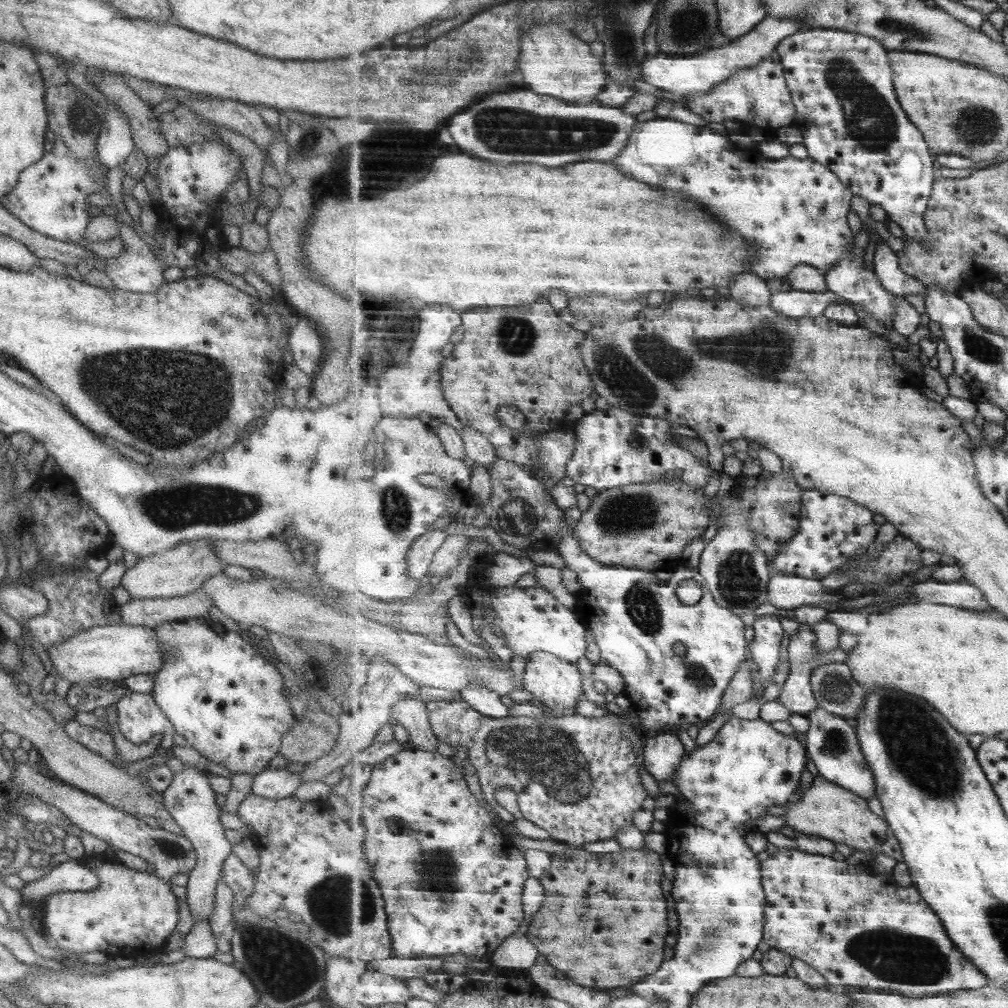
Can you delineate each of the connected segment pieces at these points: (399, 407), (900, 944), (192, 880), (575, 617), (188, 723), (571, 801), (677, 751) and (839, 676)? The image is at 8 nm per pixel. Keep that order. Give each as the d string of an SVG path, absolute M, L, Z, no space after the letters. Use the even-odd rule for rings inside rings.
M430 306L426 308L422 316L423 327L416 339L416 344L410 351L410 358L404 360L404 364L396 364L392 366L392 370L388 370L382 380L378 382L378 388L372 388L373 394L376 390L376 398L381 401L385 416L394 416L394 418L418 418L420 412L428 412L434 419L440 423L445 422L450 426L457 428L459 432L465 432L465 424L460 420L459 414L452 408L451 402L447 399L447 395L443 390L443 364L445 356L444 349L450 344L454 332L458 326L464 324L463 314L454 311L450 306Z
M785 848L763 860L763 883L767 890L767 905L765 914L767 921L765 926L766 936L764 942L770 944L773 949L781 950L790 956L801 958L823 974L830 986L835 989L845 987L858 987L877 991L888 991L903 994L904 996L922 998L932 995L941 995L958 992L959 990L977 990L991 984L987 974L976 966L964 951L955 943L955 939L948 933L948 928L944 925L943 918L928 904L923 897L921 890L915 884L909 887L897 885L892 877L882 878L872 869L868 863L858 863L857 865L848 864L846 861L836 860L831 856L812 854L798 848Z
M185 765L178 773L174 773L173 782L168 786L167 790L162 793L164 806L171 814L171 817L177 822L177 825L182 829L186 838L194 845L197 852L196 866L189 872L189 879L186 891L186 900L189 904L190 912L195 920L203 920L203 918L210 918L214 910L214 894L216 892L216 882L221 879L223 872L223 864L226 858L230 856L233 844L226 838L225 828L220 822L220 813L222 808L216 803L216 793L210 787L210 780L208 780L209 773L198 769L198 767Z
M512 585L499 588L495 594L495 625L499 634L507 639L507 644L516 655L526 662L537 652L554 654L564 661L579 665L587 657L589 640L588 627L580 619L577 611L572 611L552 591L544 587L522 588Z
M208 616L166 621L155 626L153 629L158 647L164 652L166 664L154 674L155 682L152 696L156 704L162 710L162 713L165 714L174 726L175 733L180 734L187 740L187 746L192 746L192 748L198 750L203 757L206 757L212 762L216 762L216 764L221 764L222 767L225 766L233 773L255 775L266 770L270 760L272 760L280 750L282 737L284 737L284 735L288 733L288 729L297 722L297 718L294 712L292 712L292 708L290 708L290 702L288 702L285 696L288 683L283 679L278 668L276 668L275 660L272 659L268 648L264 644L258 644L253 640L244 640L238 631L228 630L221 623L214 622Z
M466 699L430 701L429 710L431 711L431 722L432 726L435 728L435 734L438 735L440 739L450 743L452 746L462 744L469 747L469 758L473 766L478 770L478 774L481 776L481 783L486 800L489 806L496 812L496 815L507 824L516 822L516 816L514 816L512 812L506 810L504 806L498 804L496 792L498 792L498 789L501 787L516 792L524 818L537 824L540 828L547 830L552 839L562 841L563 843L570 843L572 846L576 847L583 846L583 844L590 842L600 842L616 838L621 833L621 830L636 824L636 814L638 814L640 810L644 810L644 802L651 798L650 792L648 792L648 788L646 788L646 784L644 784L644 778L642 778L642 774L640 774L640 758L638 758L638 752L636 752L636 744L634 744L630 738L626 737L626 731L638 732L639 728L634 725L628 726L628 724L624 724L623 718L618 715L609 715L606 716L606 718L600 718L600 720L598 720L598 718L588 718L588 716L582 716L582 714L579 713L567 715L562 718L489 718L478 712L478 710L475 710Z
M660 734L644 739L645 768L658 782L675 782L677 772L687 757L678 734Z
M845 663L822 666L814 672L812 684L820 707L845 719L856 719L866 709L868 690Z

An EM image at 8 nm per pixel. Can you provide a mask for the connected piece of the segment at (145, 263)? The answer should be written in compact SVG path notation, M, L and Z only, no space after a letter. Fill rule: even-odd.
M119 222L120 225L120 238L124 242L125 251L117 257L107 257L107 263L104 273L108 278L112 279L115 284L115 288L135 293L152 294L165 283L164 270L167 266L156 256L155 252L149 247L142 238L133 230L132 227L124 225Z

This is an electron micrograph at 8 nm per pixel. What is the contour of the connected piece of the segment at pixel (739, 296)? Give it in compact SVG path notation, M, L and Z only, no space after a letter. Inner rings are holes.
M745 272L737 276L736 284L732 286L732 296L744 306L764 307L769 306L773 299L767 279L758 276L754 272Z

